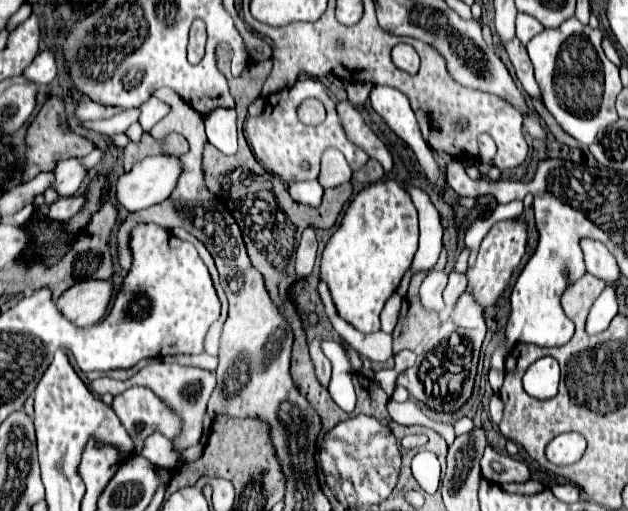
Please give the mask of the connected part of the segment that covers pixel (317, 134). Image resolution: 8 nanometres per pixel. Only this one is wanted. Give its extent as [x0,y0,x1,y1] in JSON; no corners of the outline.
[244,78,370,182]

